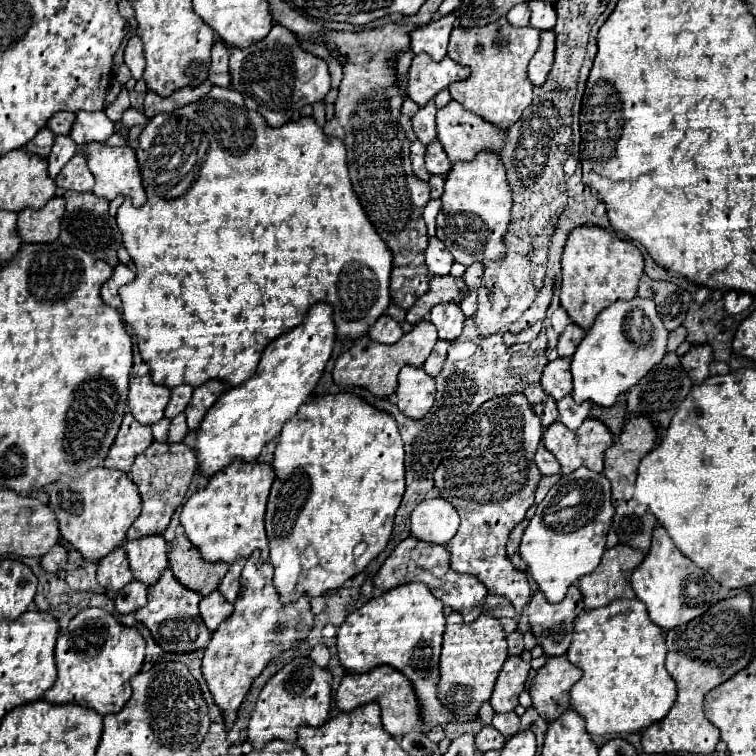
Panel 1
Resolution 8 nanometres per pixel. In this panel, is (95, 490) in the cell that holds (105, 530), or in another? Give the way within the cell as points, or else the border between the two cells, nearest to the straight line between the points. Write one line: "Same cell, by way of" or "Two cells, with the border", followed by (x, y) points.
Same cell, by way of (98, 509)

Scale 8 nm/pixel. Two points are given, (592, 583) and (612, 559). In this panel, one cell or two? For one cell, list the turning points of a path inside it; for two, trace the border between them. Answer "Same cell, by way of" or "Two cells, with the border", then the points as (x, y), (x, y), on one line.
Same cell, by way of (603, 574)

